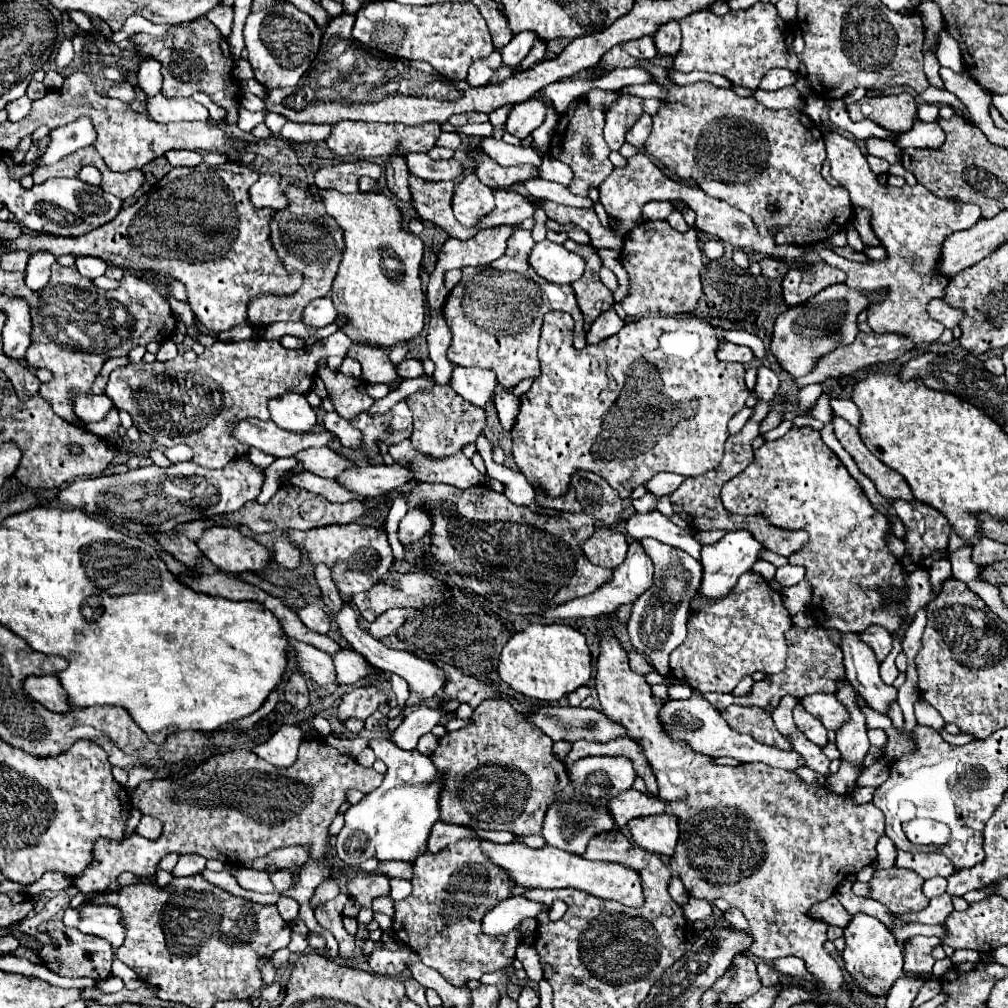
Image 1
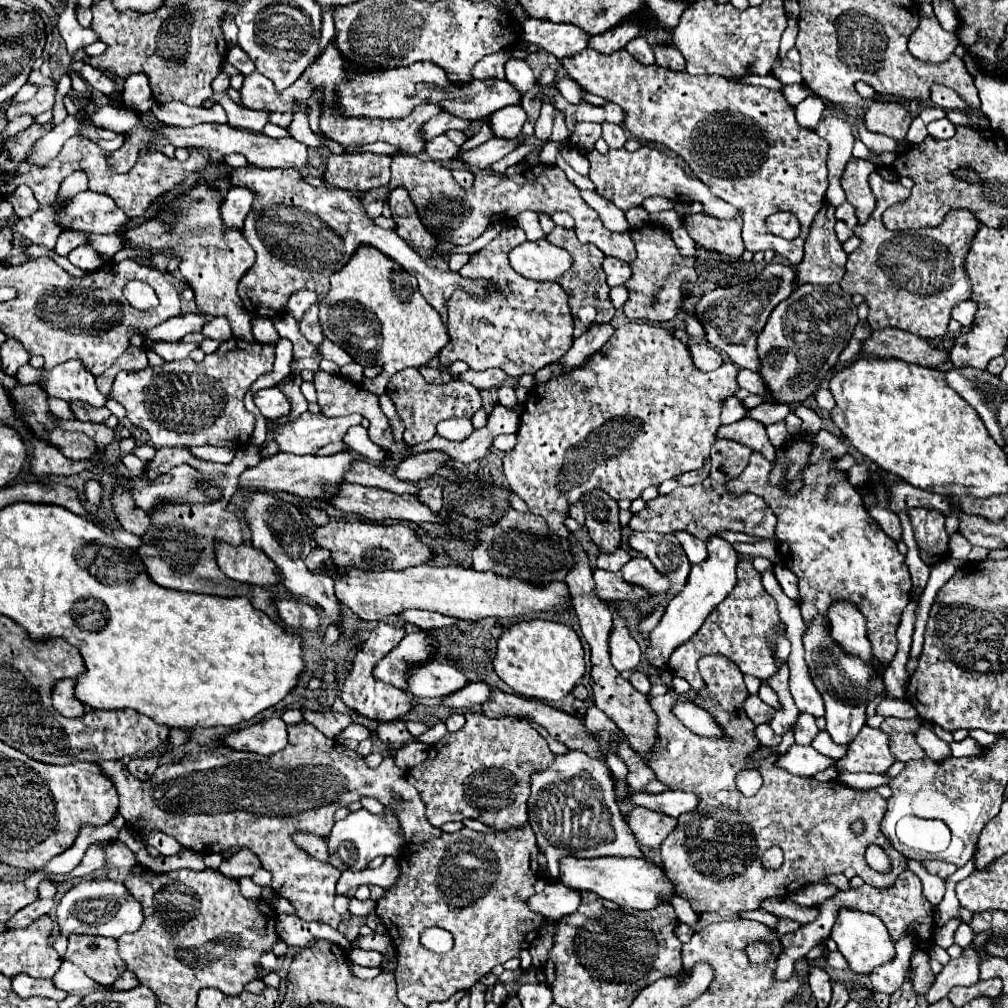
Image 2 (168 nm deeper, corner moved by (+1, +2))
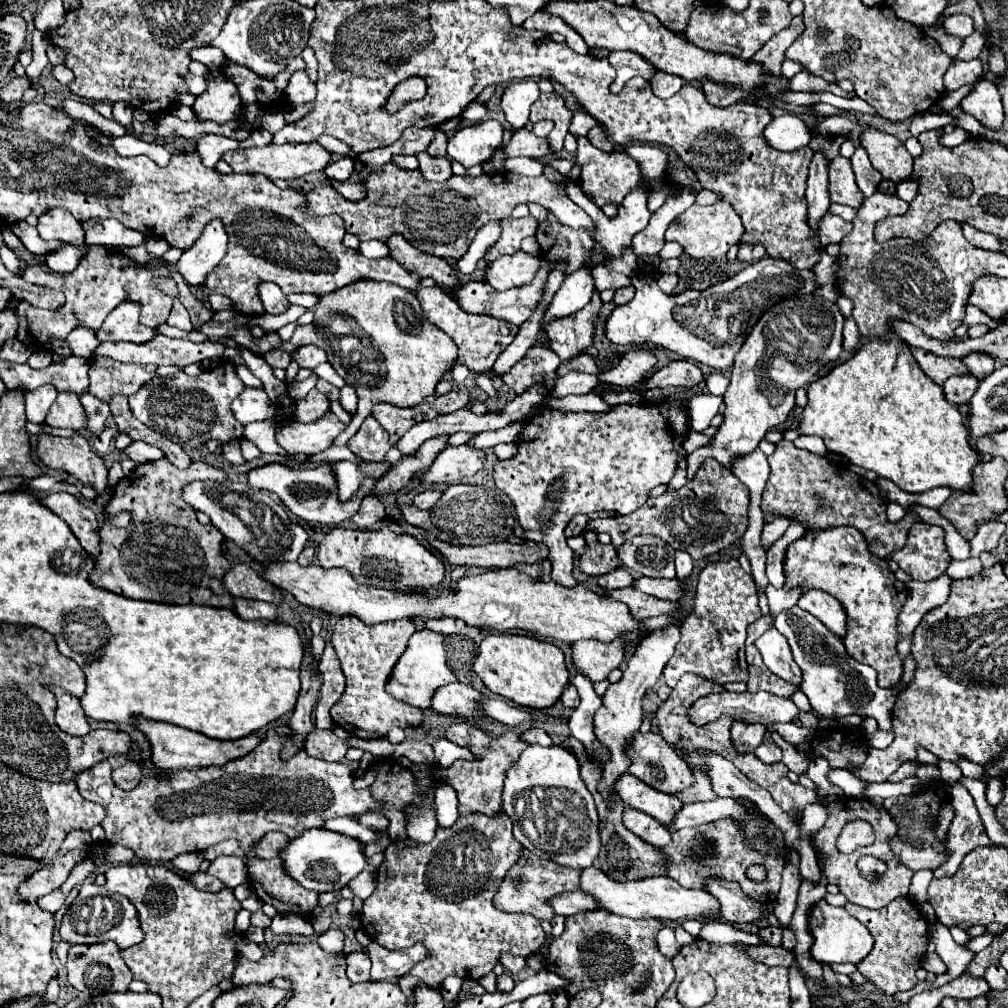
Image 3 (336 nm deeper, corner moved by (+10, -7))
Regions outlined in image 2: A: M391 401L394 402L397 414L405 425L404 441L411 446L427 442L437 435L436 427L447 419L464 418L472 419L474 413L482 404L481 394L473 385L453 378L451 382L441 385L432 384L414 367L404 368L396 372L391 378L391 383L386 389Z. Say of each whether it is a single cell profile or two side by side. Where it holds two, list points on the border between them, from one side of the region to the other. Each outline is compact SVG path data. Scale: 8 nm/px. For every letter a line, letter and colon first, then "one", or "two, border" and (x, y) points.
A: one

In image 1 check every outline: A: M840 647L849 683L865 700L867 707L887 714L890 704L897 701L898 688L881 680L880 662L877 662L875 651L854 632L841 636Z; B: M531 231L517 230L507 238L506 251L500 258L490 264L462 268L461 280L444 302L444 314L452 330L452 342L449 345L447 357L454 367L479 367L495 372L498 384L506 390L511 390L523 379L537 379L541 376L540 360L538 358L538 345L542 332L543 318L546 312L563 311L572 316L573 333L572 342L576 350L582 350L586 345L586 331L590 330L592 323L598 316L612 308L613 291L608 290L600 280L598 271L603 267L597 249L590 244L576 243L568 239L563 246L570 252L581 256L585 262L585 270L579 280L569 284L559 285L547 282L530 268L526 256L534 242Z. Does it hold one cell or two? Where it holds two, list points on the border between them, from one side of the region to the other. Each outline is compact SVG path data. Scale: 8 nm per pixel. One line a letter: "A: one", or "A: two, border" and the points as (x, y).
A: one
B: two, border (570, 285), (583, 317), (583, 329), (585, 331)

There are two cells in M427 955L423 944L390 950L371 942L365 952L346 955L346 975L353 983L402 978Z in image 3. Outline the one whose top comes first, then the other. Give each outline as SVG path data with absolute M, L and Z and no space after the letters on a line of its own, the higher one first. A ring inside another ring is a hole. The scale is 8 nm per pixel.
M371 942L366 948L372 962L370 971L370 982L387 981L402 978L412 966L422 961L427 955L423 944L415 944L402 950L390 950L381 947L379 944Z
M366 951L346 955L346 975L351 982L370 982L371 969L372 962Z

